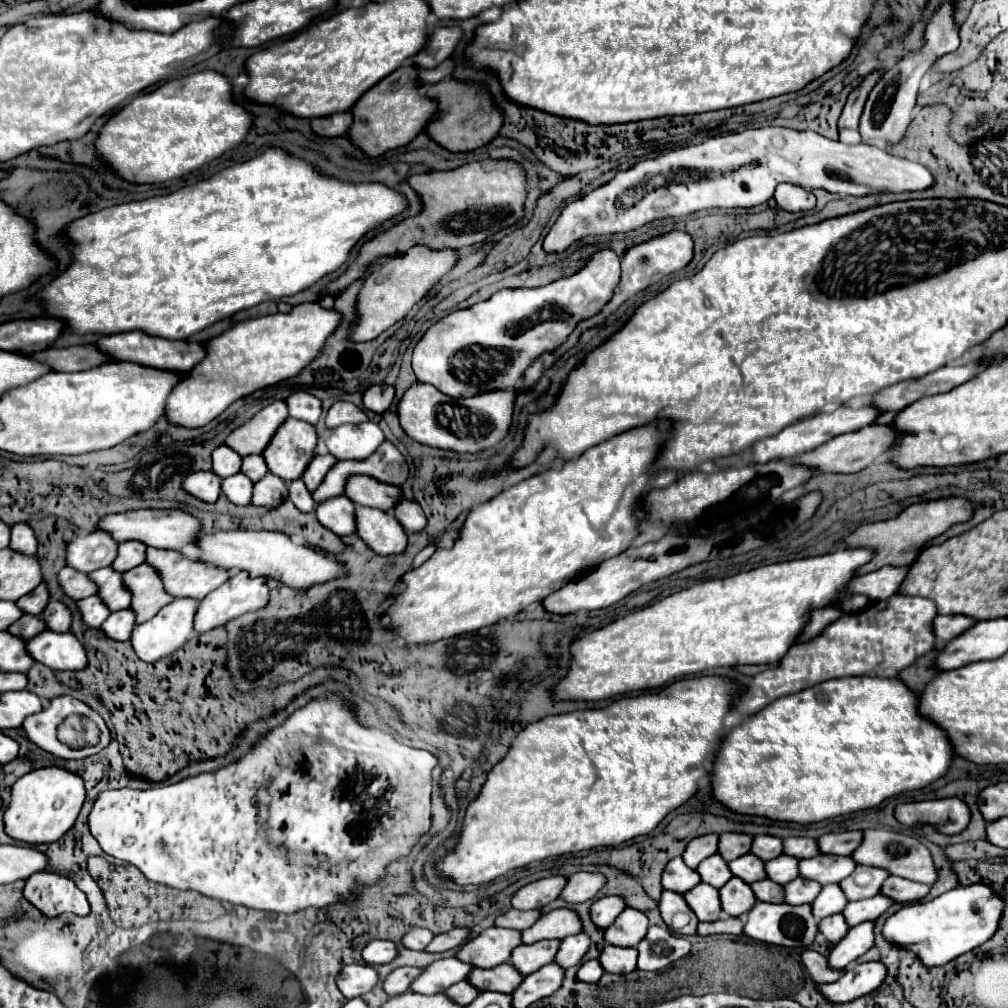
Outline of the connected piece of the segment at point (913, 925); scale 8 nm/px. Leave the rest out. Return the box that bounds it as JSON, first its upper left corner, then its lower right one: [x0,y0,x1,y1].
[881,885,1003,967]

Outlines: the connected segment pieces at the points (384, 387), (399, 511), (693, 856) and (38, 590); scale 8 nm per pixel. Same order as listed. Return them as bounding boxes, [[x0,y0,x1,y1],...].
[[363,383,395,413],[393,497,427,531],[683,833,719,869],[15,583,49,615]]

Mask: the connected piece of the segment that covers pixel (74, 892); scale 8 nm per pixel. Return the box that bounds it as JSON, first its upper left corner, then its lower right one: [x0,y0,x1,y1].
[23,871,89,917]

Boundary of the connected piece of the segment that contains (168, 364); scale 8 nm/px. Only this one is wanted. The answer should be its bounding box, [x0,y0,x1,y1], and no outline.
[93,331,205,373]

